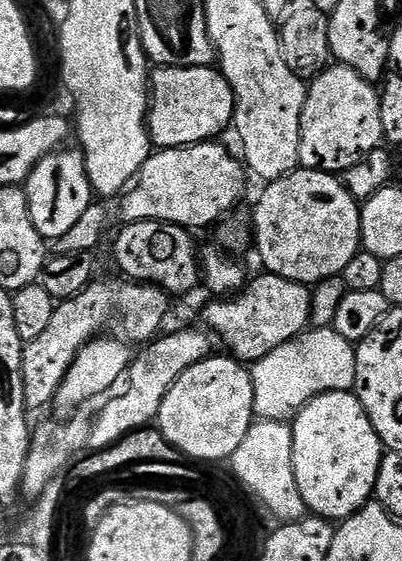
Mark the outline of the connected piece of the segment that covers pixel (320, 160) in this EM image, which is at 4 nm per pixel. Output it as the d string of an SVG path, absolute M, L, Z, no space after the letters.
M339 63L329 64L311 78L300 120L301 166L339 175L354 167L354 163L362 163L370 151L381 148L385 135L380 98L373 82Z

